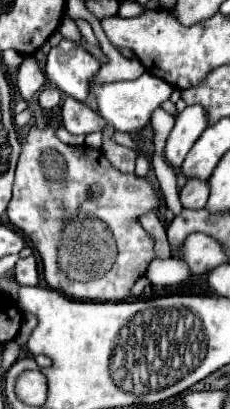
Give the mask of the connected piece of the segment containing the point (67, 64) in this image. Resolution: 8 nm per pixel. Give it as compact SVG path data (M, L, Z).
M63 40L53 52L47 56L45 66L49 82L63 90L67 96L85 102L89 96L89 78L99 72L99 60L81 44L69 40Z

